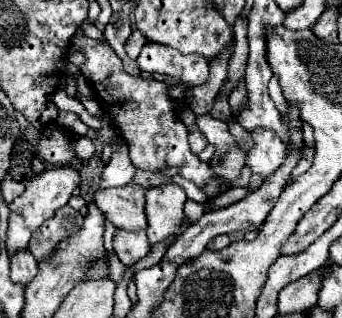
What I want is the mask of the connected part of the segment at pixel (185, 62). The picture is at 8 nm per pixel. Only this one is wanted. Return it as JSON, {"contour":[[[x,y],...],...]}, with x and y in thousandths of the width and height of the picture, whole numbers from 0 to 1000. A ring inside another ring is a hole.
{"contour":[[[459,132],[418,138],[401,201],[424,233],[500,239],[512,258],[541,258],[553,277],[588,270],[611,245],[611,189],[594,170],[529,170]]]}

